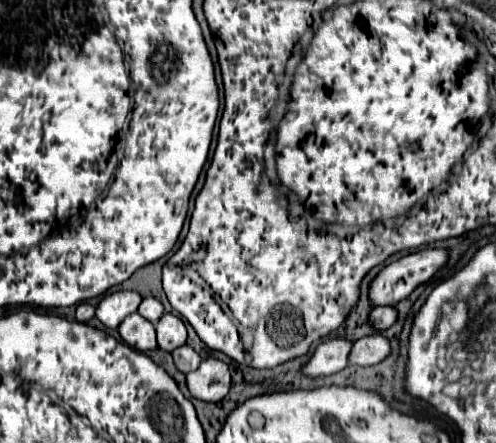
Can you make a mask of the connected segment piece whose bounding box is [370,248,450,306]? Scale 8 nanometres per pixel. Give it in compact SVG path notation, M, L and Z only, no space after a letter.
M426 248L388 264L370 284L370 302L374 306L392 304L408 298L416 286L428 282L448 262L450 252L442 248Z

